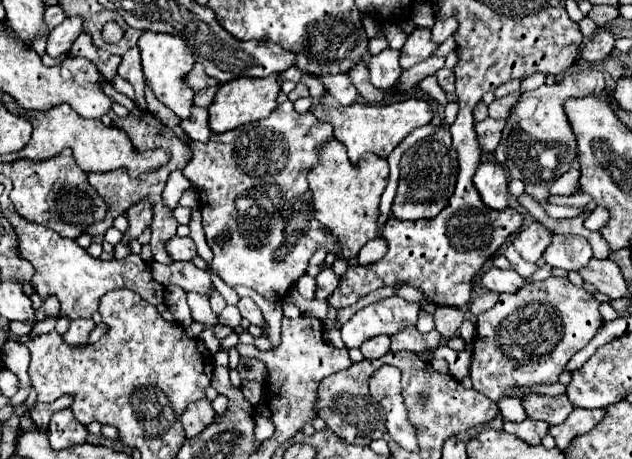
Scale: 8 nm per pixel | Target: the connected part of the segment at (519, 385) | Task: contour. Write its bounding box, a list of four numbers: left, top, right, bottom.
[469,276,603,402]

